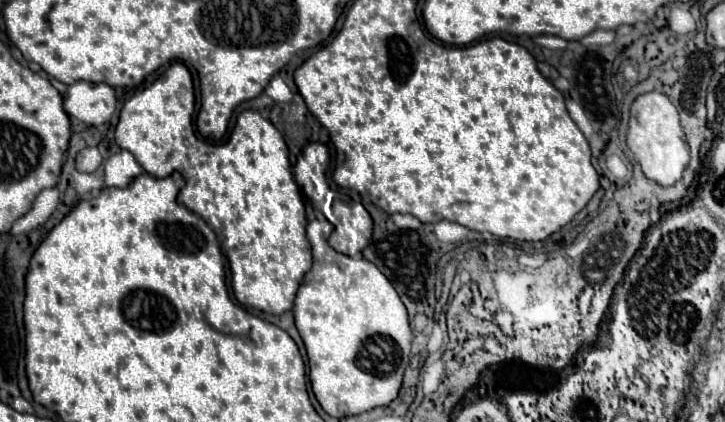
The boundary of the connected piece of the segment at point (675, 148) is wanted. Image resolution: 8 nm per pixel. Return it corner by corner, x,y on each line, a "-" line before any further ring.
652,91
646,95
638,95
634,99
630,107
630,125
626,143
634,153
636,161
640,163
644,175
660,185
674,185
688,165
688,143
680,127
678,109
674,107
672,99
664,93

